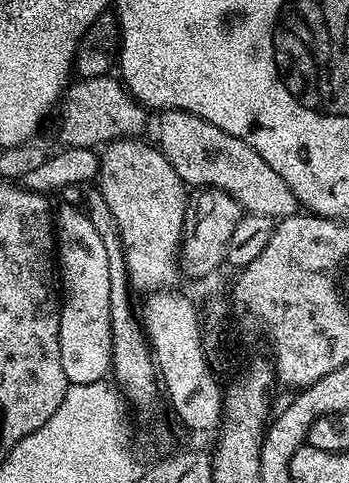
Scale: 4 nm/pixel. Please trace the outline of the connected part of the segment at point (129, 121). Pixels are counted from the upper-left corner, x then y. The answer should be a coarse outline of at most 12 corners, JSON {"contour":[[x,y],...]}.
{"contour":[[112,73],[59,103],[62,147],[144,135],[146,107]]}

